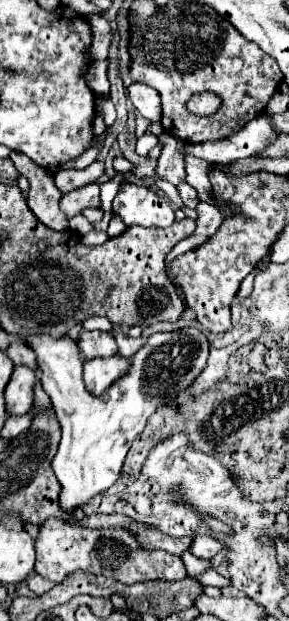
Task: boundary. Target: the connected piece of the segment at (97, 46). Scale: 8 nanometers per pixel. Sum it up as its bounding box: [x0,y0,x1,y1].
[88,16,112,60]

